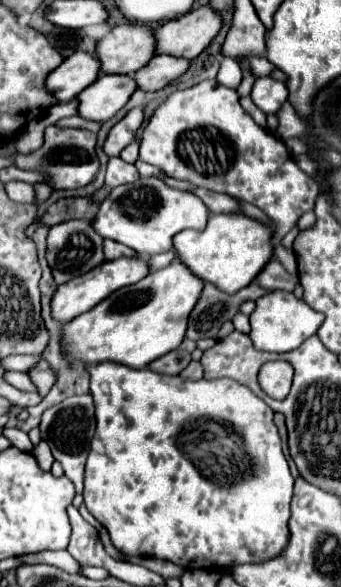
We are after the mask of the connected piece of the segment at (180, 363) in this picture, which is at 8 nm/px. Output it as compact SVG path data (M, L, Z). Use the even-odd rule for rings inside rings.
M174 349L166 355L162 355L160 359L152 361L148 367L156 373L164 373L164 375L178 375L186 365L190 363L190 353L184 349Z

